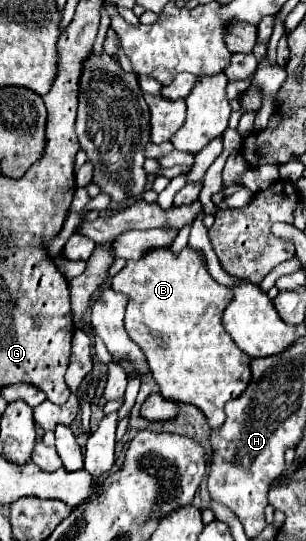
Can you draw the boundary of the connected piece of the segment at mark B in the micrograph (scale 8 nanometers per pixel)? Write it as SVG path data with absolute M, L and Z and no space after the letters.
M188 245L178 255L170 247L150 249L138 261L126 261L126 267L112 278L111 288L128 299L124 319L126 331L146 353L160 393L166 399L196 405L208 417L210 427L220 427L224 423L224 403L236 399L246 389L250 379L250 357L234 343L220 321L230 301L230 289L218 285L210 277L202 251Z

